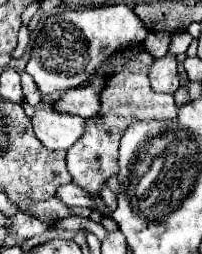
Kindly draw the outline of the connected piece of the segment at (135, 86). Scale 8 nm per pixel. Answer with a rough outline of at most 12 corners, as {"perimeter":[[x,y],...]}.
{"perimeter":[[141,52],[101,90],[101,110],[67,150],[75,186],[99,196],[133,120],[173,120]]}

